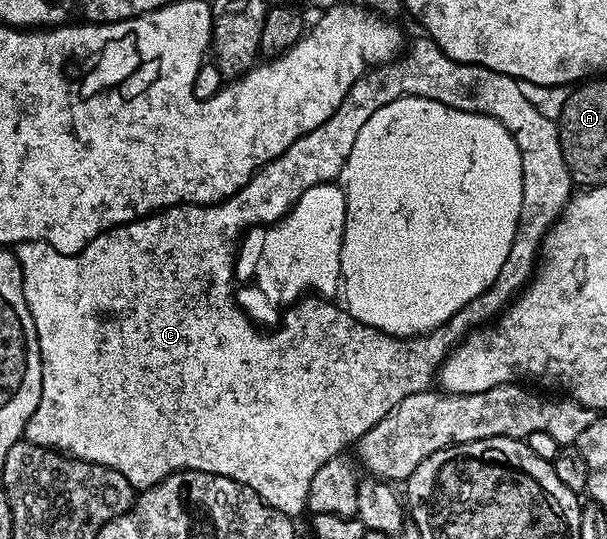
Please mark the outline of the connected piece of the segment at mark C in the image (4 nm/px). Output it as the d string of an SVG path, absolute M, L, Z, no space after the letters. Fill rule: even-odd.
M421 39L415 42L414 49L410 53L407 51L391 60L389 64L380 64L363 72L361 78L350 87L350 92L344 98L344 102L340 102L332 118L328 118L328 122L316 126L316 130L292 142L284 154L280 154L272 162L260 168L258 173L235 196L229 196L222 203L177 204L174 208L164 208L143 219L134 220L131 224L120 224L116 228L102 232L92 242L88 242L84 250L80 250L74 256L60 254L43 240L29 240L17 245L16 255L22 271L24 298L28 302L28 310L34 319L42 359L42 393L32 418L28 418L28 426L24 433L25 439L36 446L52 448L67 456L73 456L75 460L87 460L93 464L120 470L120 474L124 474L124 478L128 478L128 482L136 490L150 488L174 472L200 470L208 474L220 474L224 478L232 478L256 490L256 494L260 494L265 504L280 510L285 516L298 518L302 511L304 513L307 511L306 499L310 483L312 478L316 478L316 470L320 470L324 462L328 462L334 456L342 456L350 443L351 447L355 442L361 440L365 432L372 430L372 426L376 426L380 418L384 418L394 408L397 408L398 403L408 394L427 391L435 383L438 370L446 361L446 354L454 349L455 344L463 336L470 335L472 325L482 326L493 321L502 309L530 283L540 259L542 240L550 232L551 226L562 216L562 209L569 204L572 188L570 171L560 150L557 123L549 120L544 114L540 114L540 110L536 110L536 106L532 106L532 102L524 98L524 94L520 94L517 80L500 74L496 70L481 68L478 64L458 64L440 50L435 40ZM404 92L418 92L423 97L442 96L442 100L450 100L450 104L455 104L460 110L479 112L481 116L490 116L493 120L499 120L512 134L522 159L522 182L519 185L519 204L513 235L510 236L510 245L507 248L506 256L503 257L502 264L498 267L498 272L486 284L486 287L482 288L481 292L475 293L464 304L459 304L454 312L446 316L446 319L419 332L386 331L386 328L378 327L378 324L362 320L361 316L354 314L354 309L350 306L350 297L342 289L338 289L333 293L304 292L297 303L287 311L291 312L283 318L282 329L279 330L278 336L269 336L266 333L266 324L262 320L273 318L274 311L276 311L275 302L268 298L268 293L258 283L255 276L242 276L242 273L239 272L239 264L243 257L242 249L246 245L246 240L256 238L256 234L271 231L272 224L281 220L310 187L337 181L341 177L342 168L345 167L346 159L352 150L352 142L356 142L356 134L360 134L360 126L364 126L364 122L368 122L368 118L376 114L378 104L388 106L386 100L390 100L390 96L397 96L401 100Z

